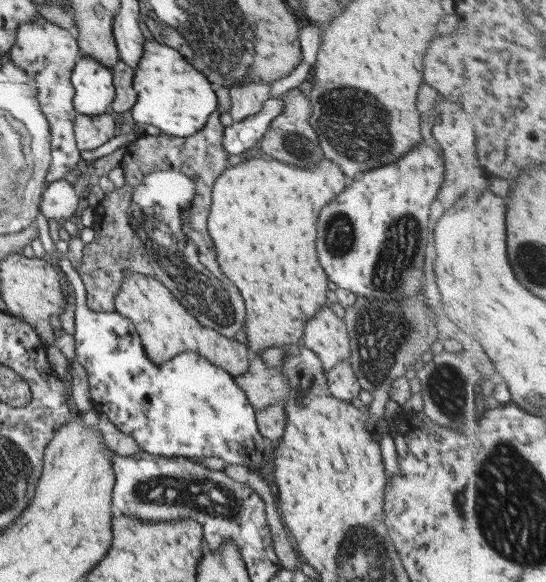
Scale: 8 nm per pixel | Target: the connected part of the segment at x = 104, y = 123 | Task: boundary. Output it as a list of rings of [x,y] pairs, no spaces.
[[[76,114],[73,121],[74,145],[78,150],[92,151],[114,137],[114,121],[109,114]]]

